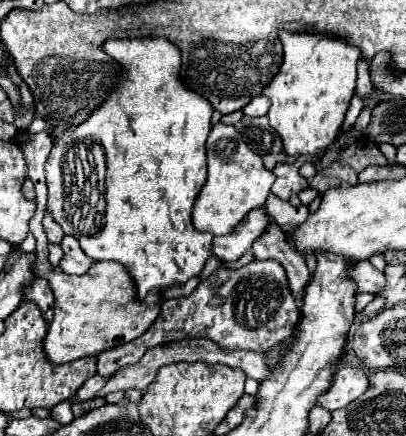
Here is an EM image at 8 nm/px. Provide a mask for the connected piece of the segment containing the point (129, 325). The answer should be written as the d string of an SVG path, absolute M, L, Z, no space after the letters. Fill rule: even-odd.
M47 189L37 191L37 211L31 219L36 239L33 273L45 277L55 291L55 319L49 323L45 337L45 353L51 363L69 363L89 355L99 355L105 349L123 345L143 335L161 311L162 289L154 289L144 299L137 299L137 289L131 275L117 261L97 261L85 275L67 275L59 267L49 265L48 238L41 225L47 203Z

